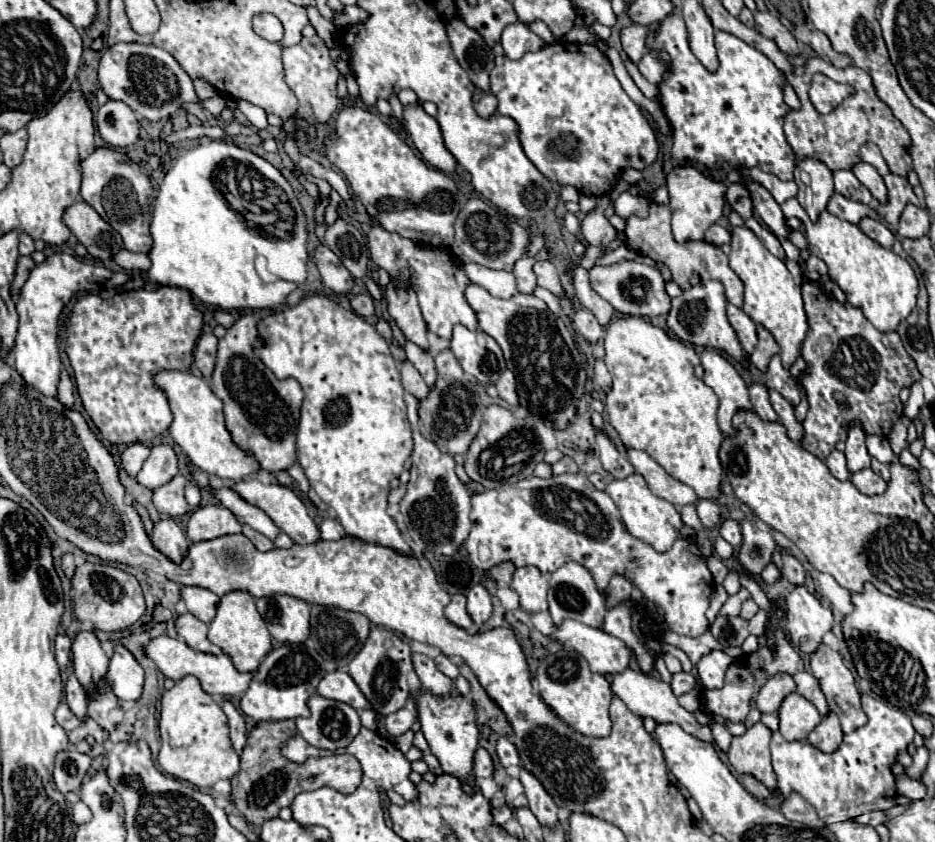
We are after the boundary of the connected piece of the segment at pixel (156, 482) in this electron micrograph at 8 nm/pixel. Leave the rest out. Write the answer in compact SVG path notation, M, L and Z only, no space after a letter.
M155 445L135 479L145 489L155 491L159 485L165 485L167 481L171 481L177 473L179 469L177 469L175 451L169 445Z

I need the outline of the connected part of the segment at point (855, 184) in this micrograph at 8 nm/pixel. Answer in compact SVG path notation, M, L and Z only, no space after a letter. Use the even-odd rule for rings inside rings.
M835 171L833 173L833 179L835 179L835 191L841 193L843 197L847 199L853 199L853 201L859 201L859 203L871 203L871 193L865 185L859 183L859 179L853 175L853 171Z

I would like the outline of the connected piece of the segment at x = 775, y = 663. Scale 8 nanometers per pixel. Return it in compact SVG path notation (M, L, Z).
M779 609L777 613L773 613L771 617L771 625L775 629L775 637L777 637L777 651L771 653L767 647L765 647L765 637L759 639L761 647L759 651L751 653L751 655L741 655L727 671L727 677L725 677L725 685L721 689L715 689L715 691L703 691L701 695L701 701L703 701L703 711L709 713L709 715L721 715L723 719L731 719L733 723L737 721L745 721L747 713L749 713L749 705L751 705L751 699L755 697L755 693L761 689L761 685L773 677L775 673L779 671L785 671L789 675L797 673L797 671L803 671L803 661L799 657L799 653L795 651L795 647L785 639L781 627L779 627L779 619L781 619L783 611Z

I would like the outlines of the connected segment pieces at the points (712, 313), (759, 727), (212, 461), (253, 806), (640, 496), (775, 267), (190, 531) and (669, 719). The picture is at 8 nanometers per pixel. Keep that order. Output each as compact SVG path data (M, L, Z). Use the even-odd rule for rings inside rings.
M708 280L699 283L689 289L683 291L681 297L675 297L671 303L671 311L667 317L667 329L681 339L683 343L695 345L695 347L711 347L711 349L721 349L725 353L729 353L731 357L739 359L741 363L745 363L747 355L733 331L733 327L727 321L725 315L725 307L727 307L727 299L725 299L725 289L721 285L721 281Z
M755 723L743 735L733 737L727 757L737 773L751 773L755 779L759 779L773 791L777 787L777 779L771 767L769 741L771 731L763 723Z
M163 369L163 371L155 373L153 381L155 381L155 387L165 393L165 397L171 405L171 411L173 411L173 423L169 425L169 435L187 453L187 457L193 461L193 465L197 465L199 469L203 469L211 475L223 477L227 481L247 479L259 471L253 455L247 451L241 451L231 441L231 435L225 429L223 403L211 391L211 387L205 383L203 377L197 377L189 371Z
M261 721L257 723L241 755L241 771L231 779L233 793L231 801L241 811L241 815L253 823L261 825L269 819L275 819L283 807L289 807L291 801L303 793L319 787L333 787L341 793L353 793L361 783L359 761L351 755L331 755L331 757L311 757L311 761L297 765L287 761L279 747L295 735L295 721Z
M633 473L633 475L629 475L625 479L619 479L619 481L611 481L607 485L605 493L615 501L629 533L643 539L651 547L655 547L655 551L659 551L659 553L669 551L671 545L679 539L679 531L683 527L679 511L671 503L667 503L667 501L659 499L657 495L653 495L649 491L645 479L639 473Z
M733 227L731 235L733 235L733 239L731 239L729 265L745 283L743 311L755 323L761 323L765 329L769 329L773 333L775 341L781 347L783 365L789 369L793 365L793 361L797 359L799 345L805 341L805 335L809 331L809 323L807 323L807 315L805 315L803 299L801 299L801 289L795 285L795 279L787 271L785 263L781 259L777 259L751 229Z
M223 505L199 507L191 513L187 523L187 537L193 543L209 541L229 533L241 533L241 523Z
M625 669L623 673L615 673L613 679L611 679L611 691L613 695L617 695L627 707L629 711L633 711L635 715L639 717L651 717L655 719L655 723L677 723L683 731L703 739L703 741L709 741L713 743L713 737L711 737L711 729L709 727L701 727L697 723L697 719L693 717L693 713L685 711L679 703L677 703L677 697L673 695L671 687L667 683L663 683L661 679L657 677L651 677L651 675L643 675L641 671L635 671L635 669Z

